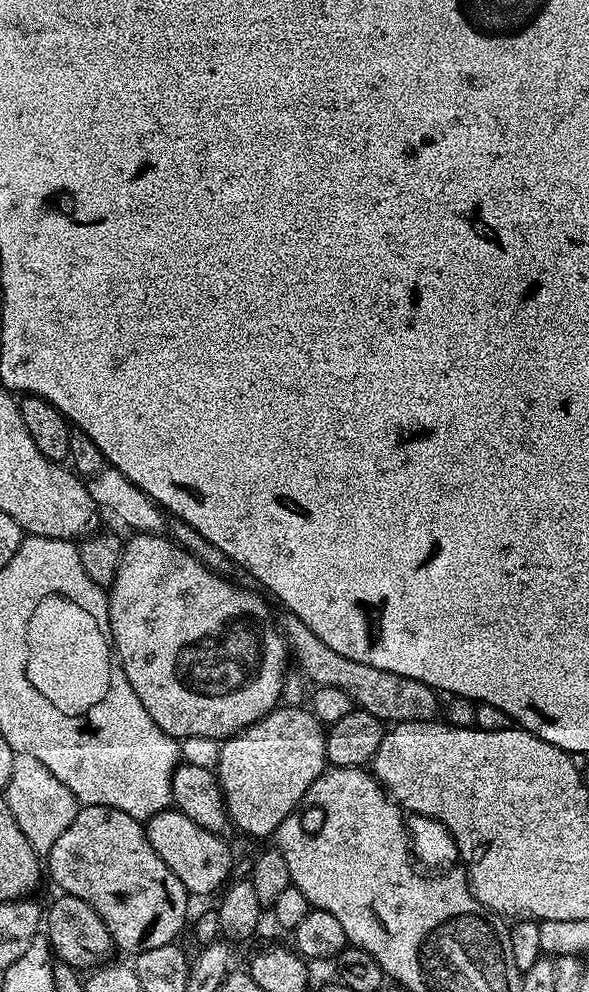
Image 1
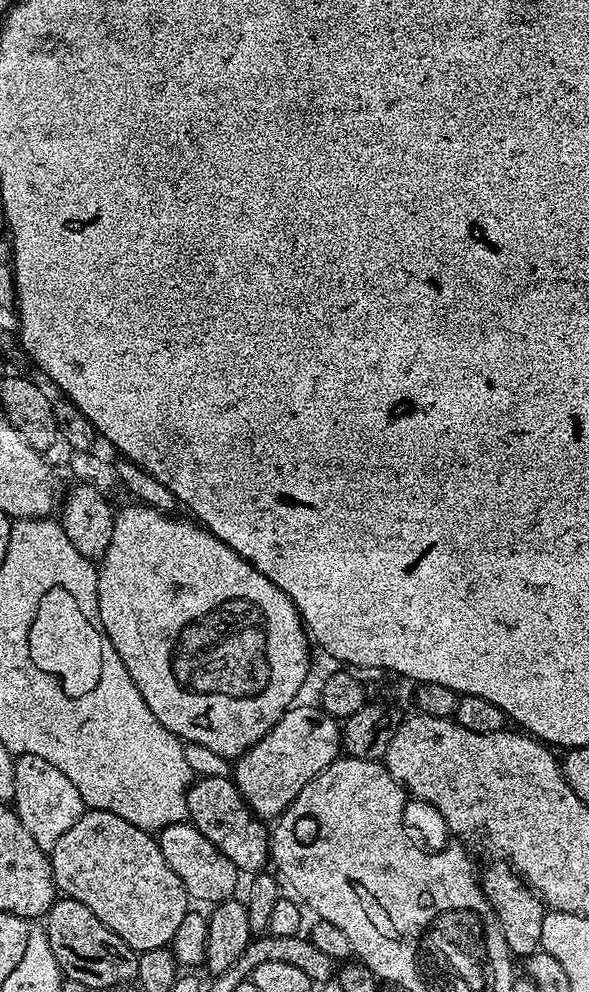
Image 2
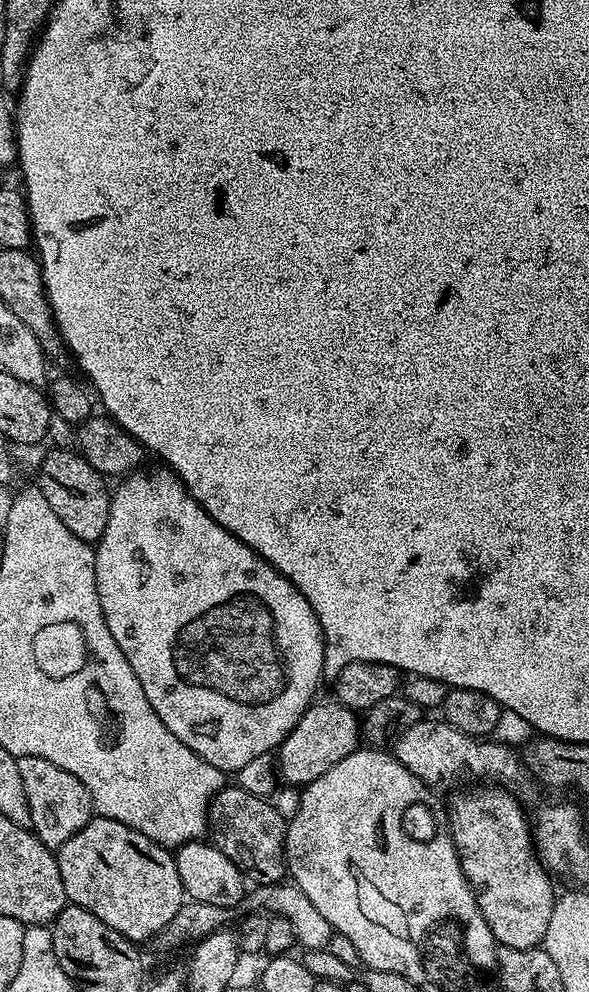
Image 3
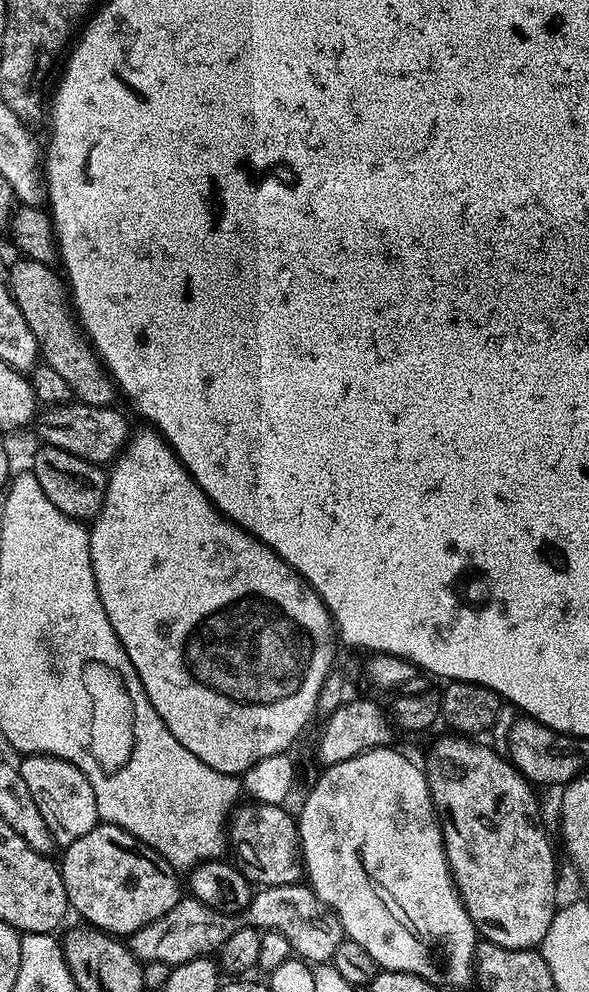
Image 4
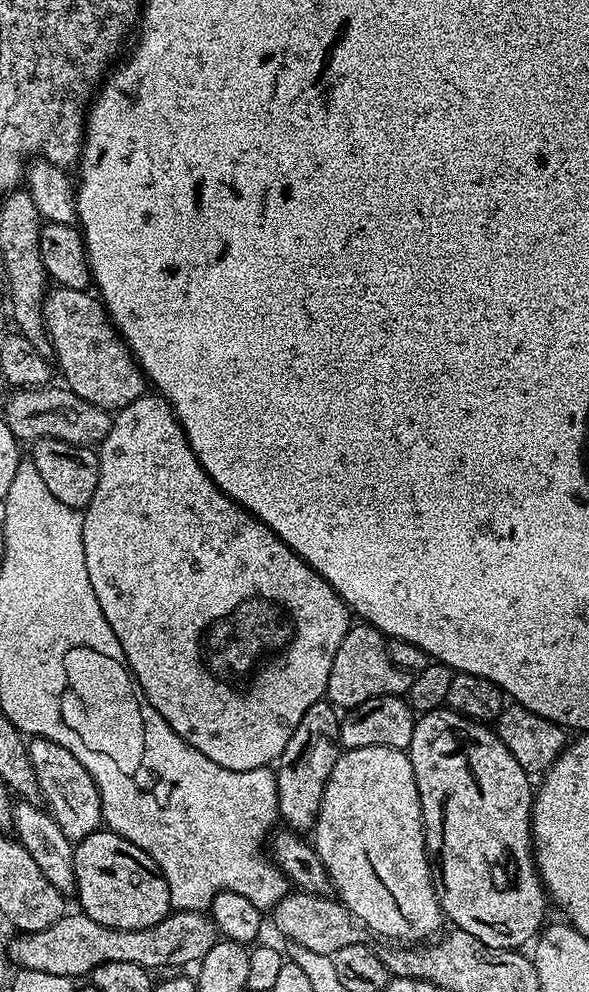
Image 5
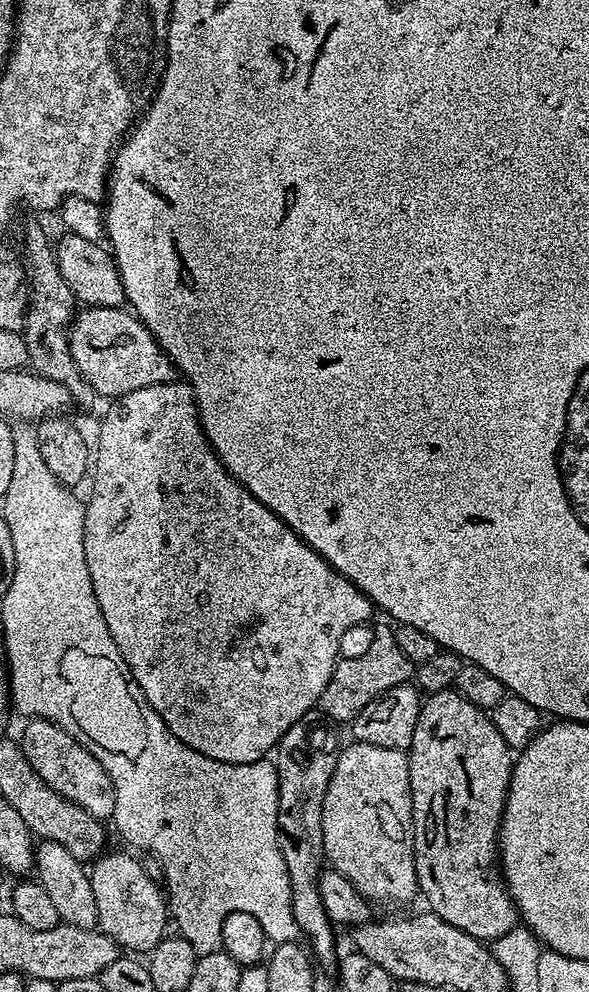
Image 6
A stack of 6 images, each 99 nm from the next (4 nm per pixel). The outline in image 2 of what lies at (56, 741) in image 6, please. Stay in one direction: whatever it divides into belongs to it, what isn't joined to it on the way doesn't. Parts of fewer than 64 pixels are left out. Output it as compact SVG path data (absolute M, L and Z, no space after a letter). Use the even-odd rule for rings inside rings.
M22 754L16 756L15 761L14 811L22 826L30 830L30 838L38 842L43 852L51 853L54 842L58 842L58 838L62 838L86 811L82 794L78 794L78 786L74 786L58 766L46 762L46 758L38 758L38 754Z

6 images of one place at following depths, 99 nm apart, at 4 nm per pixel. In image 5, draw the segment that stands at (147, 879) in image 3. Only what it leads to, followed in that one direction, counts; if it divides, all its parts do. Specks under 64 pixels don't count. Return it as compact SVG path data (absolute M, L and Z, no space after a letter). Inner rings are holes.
M97 830L82 838L73 847L74 878L76 879L75 899L80 899L79 911L83 915L94 918L94 922L102 922L102 926L110 926L114 930L146 930L150 926L158 926L162 918L173 911L170 902L170 886L166 886L166 878L160 868L134 842L122 838L117 832Z

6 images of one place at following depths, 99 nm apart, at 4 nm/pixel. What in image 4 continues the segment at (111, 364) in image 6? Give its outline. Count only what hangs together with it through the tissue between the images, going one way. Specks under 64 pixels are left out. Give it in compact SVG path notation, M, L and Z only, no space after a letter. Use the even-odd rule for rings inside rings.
M20 258L17 261L16 265L13 263L8 269L9 290L12 292L18 309L26 318L26 325L29 326L30 333L34 334L39 348L39 359L48 364L50 370L55 370L66 381L66 386L70 386L73 397L79 403L92 404L94 407L109 407L113 403L112 399L118 396L118 389L112 377L109 376L108 369L104 367L104 361L96 355L92 341L88 339L84 329L80 326L80 321L76 319L76 313L70 303L70 292L61 273L55 267L42 262L34 262L27 258Z

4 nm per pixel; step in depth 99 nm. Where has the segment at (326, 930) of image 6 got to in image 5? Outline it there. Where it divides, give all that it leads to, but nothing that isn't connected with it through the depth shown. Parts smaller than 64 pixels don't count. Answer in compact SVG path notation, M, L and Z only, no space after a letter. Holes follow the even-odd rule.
M327 699L319 700L310 706L298 722L286 750L276 764L277 811L288 816L300 815L301 812L315 814L321 806L325 782L340 753L339 734L341 717L339 711Z

